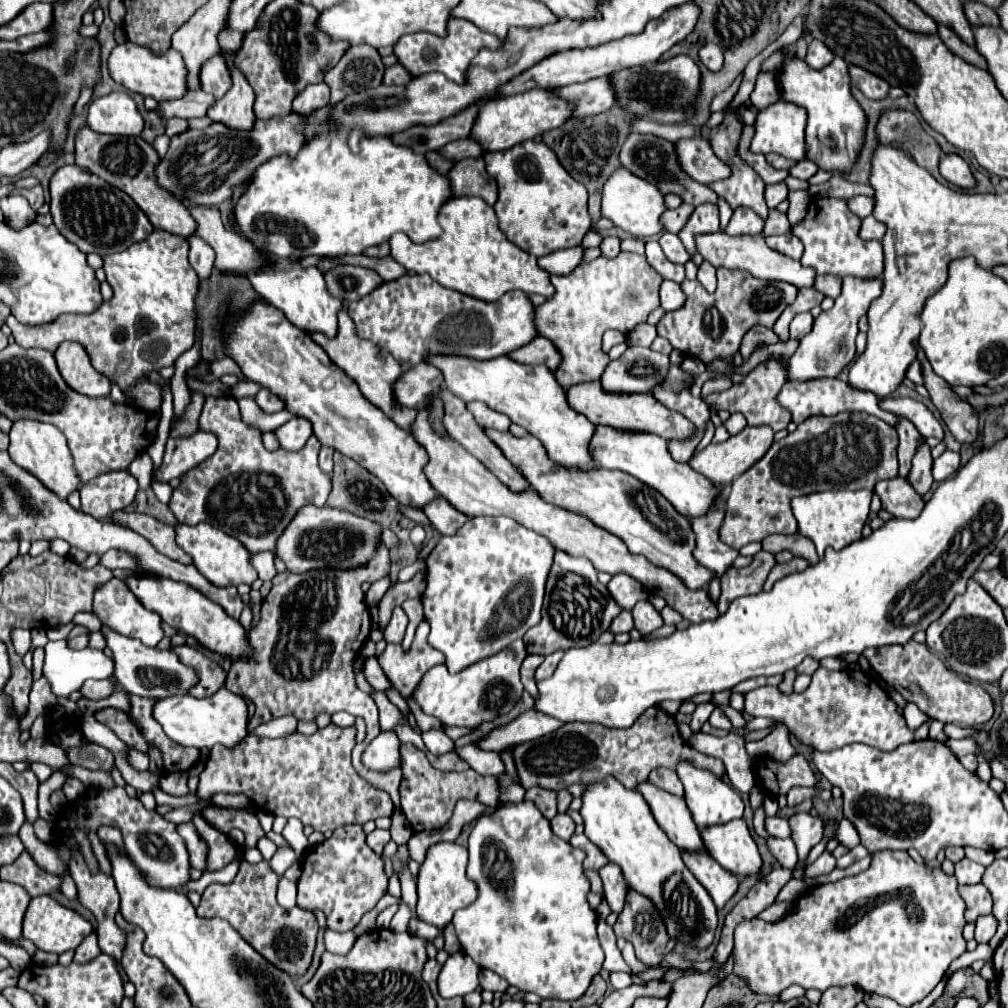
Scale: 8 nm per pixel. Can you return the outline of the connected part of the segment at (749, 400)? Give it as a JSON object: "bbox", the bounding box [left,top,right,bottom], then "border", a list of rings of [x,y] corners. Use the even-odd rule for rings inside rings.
{"bbox":[703,355,791,431],"border":[[[783,355],[775,357],[775,359],[769,359],[765,363],[761,363],[757,369],[753,369],[743,383],[739,385],[733,385],[731,389],[727,391],[721,391],[721,393],[715,393],[715,395],[707,395],[703,397],[703,401],[713,407],[715,411],[721,411],[721,409],[727,409],[729,413],[743,413],[747,423],[749,425],[769,425],[773,431],[781,431],[781,429],[787,429],[787,425],[791,423],[791,411],[781,407],[777,403],[777,395],[781,391],[781,387],[789,381],[789,375],[787,375],[787,367],[785,367],[785,361],[781,359]]]}

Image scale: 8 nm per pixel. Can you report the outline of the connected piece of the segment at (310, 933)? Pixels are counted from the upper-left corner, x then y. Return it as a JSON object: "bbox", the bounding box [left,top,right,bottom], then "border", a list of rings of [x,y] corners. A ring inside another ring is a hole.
{"bbox":[197,861,317,977],"border":[[[241,861],[237,877],[223,885],[223,883],[211,883],[203,895],[201,903],[197,907],[199,917],[219,917],[229,921],[237,933],[255,949],[259,951],[271,965],[277,969],[289,973],[291,977],[301,977],[313,959],[315,951],[315,939],[317,939],[317,919],[311,911],[293,907],[283,909],[277,899],[277,875],[271,871],[267,861],[261,861],[257,865],[251,865],[247,861]]]}

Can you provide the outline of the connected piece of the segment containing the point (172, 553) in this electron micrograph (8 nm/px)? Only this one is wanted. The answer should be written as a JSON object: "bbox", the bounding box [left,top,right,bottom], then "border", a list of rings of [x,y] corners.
{"bbox":[113,513,192,564],"border":[[[113,513],[113,519],[125,527],[131,527],[139,535],[143,535],[159,553],[182,564],[192,564],[192,559],[175,543],[175,527],[157,521],[155,517],[141,515],[141,513]]]}

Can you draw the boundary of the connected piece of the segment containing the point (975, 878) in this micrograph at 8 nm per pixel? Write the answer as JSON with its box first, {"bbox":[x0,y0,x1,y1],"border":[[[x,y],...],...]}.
{"bbox":[955,859,985,885],"border":[[[963,859],[959,863],[955,863],[955,877],[961,885],[975,885],[981,883],[985,873],[985,867],[979,863],[973,863],[969,859]]]}

